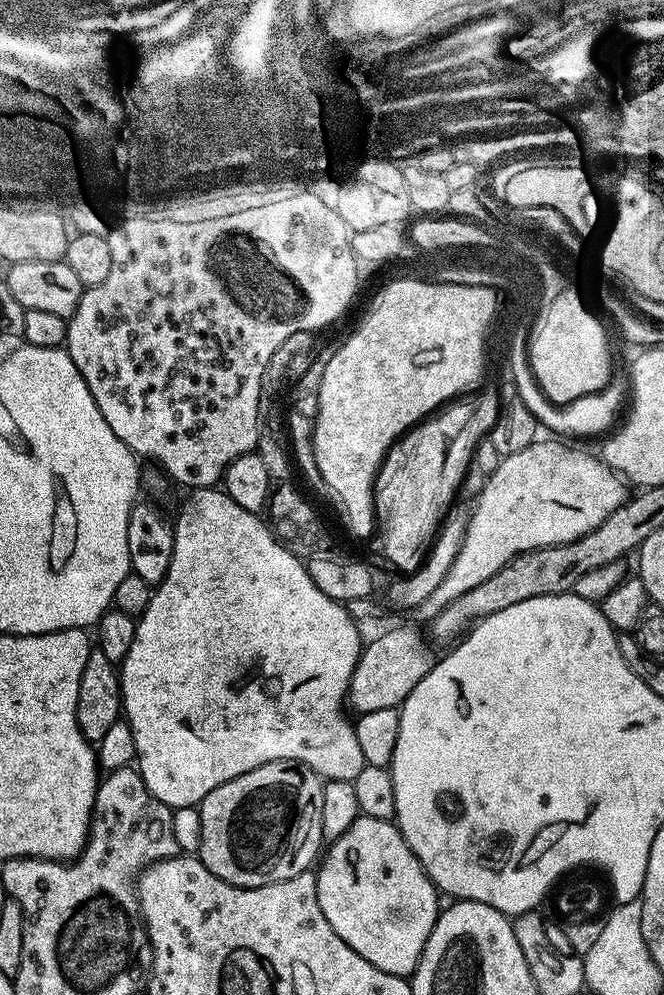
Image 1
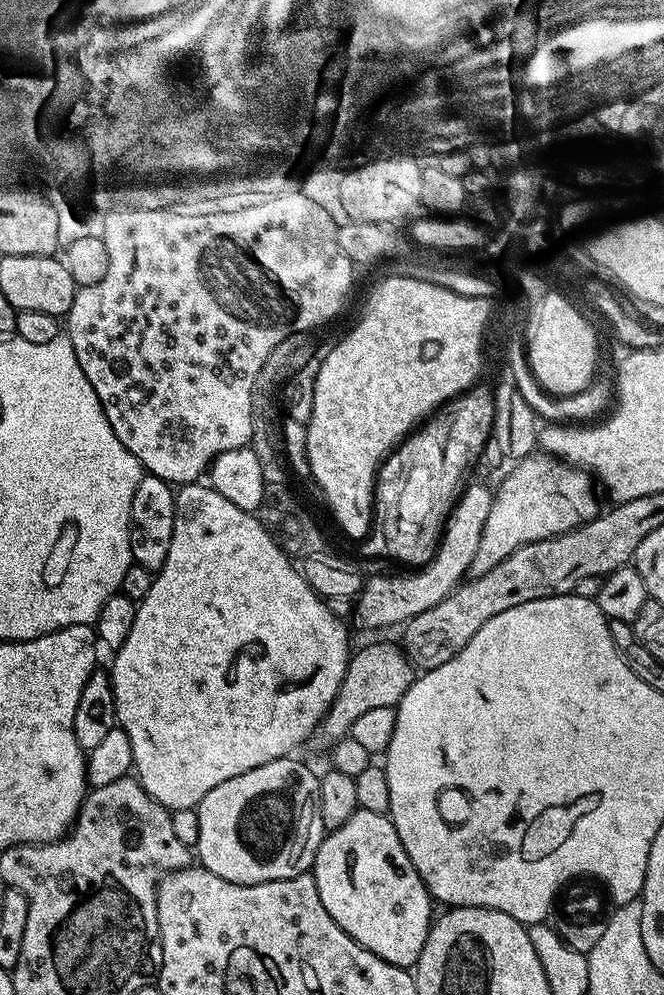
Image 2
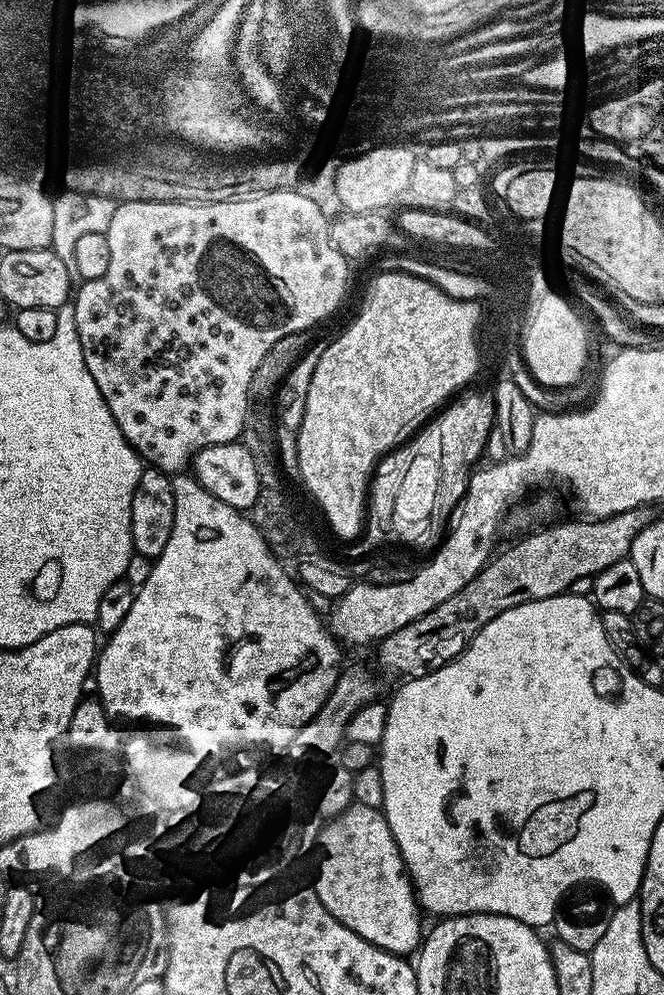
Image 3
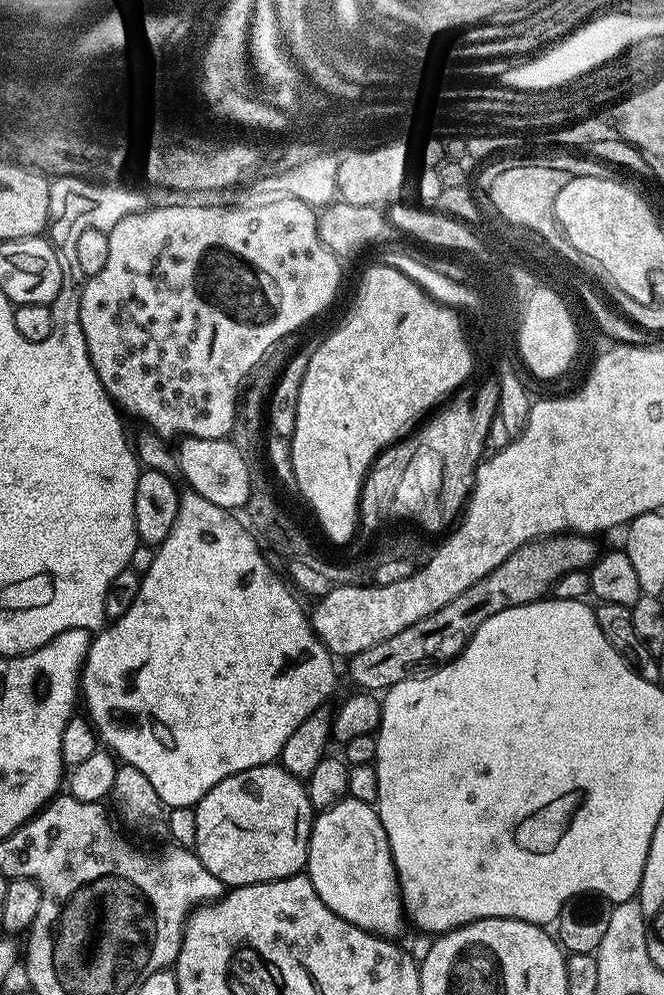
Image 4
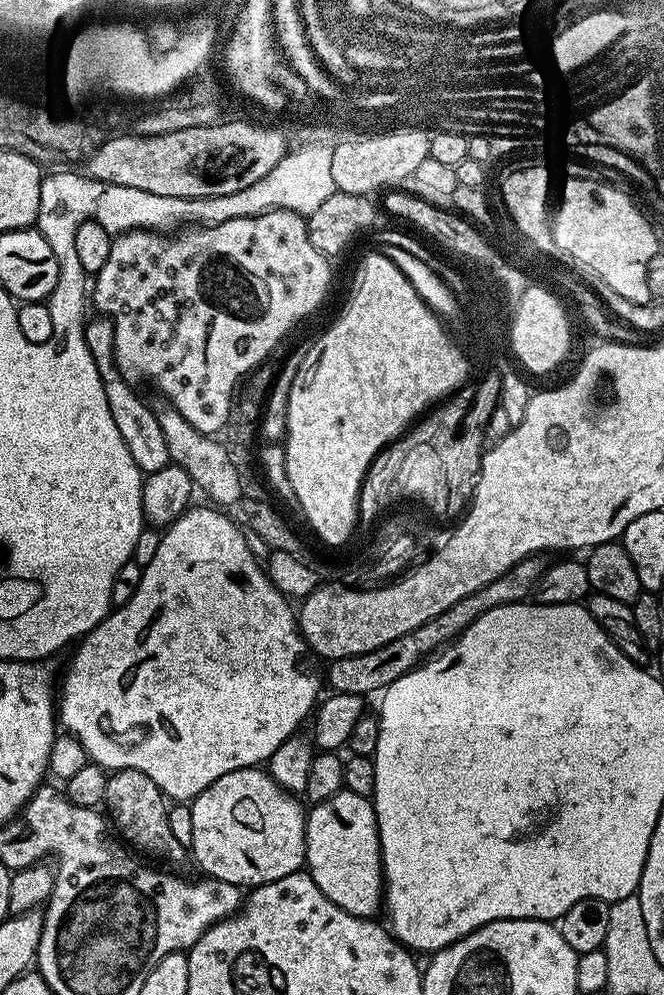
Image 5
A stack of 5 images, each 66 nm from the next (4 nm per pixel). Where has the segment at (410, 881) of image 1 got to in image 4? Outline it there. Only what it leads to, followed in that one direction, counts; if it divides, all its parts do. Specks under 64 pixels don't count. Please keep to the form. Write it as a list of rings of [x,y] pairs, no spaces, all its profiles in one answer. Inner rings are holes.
[[[345,798],[324,812],[316,812],[310,830],[306,874],[318,890],[318,898],[354,926],[385,938],[399,937],[406,925],[400,883],[382,826],[375,807],[366,802]]]

